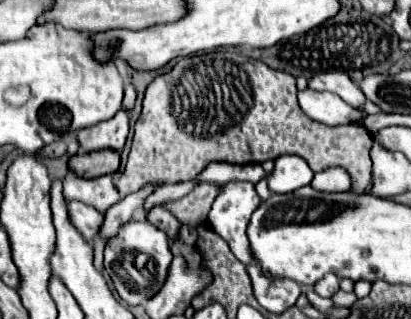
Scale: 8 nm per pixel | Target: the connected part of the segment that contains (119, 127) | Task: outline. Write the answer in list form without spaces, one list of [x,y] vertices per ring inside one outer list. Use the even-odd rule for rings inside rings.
[[[119,109],[113,119],[97,123],[95,127],[81,129],[77,139],[83,151],[99,151],[99,149],[121,151],[127,133],[129,133],[129,113],[125,109]]]

